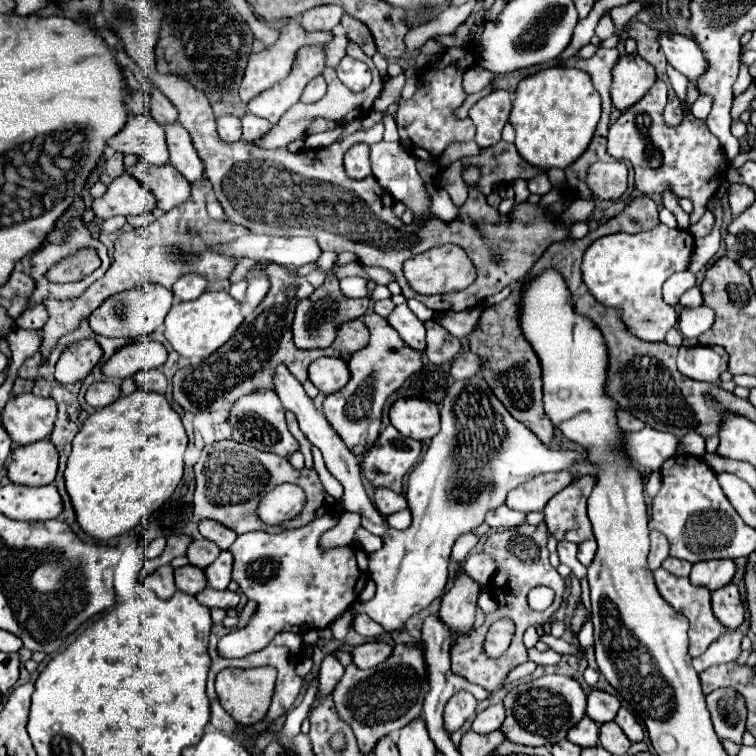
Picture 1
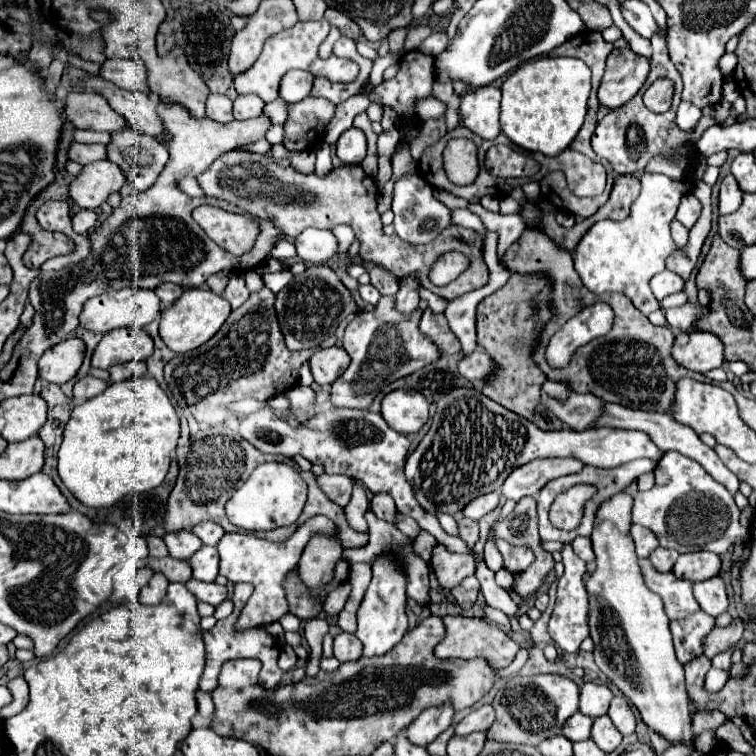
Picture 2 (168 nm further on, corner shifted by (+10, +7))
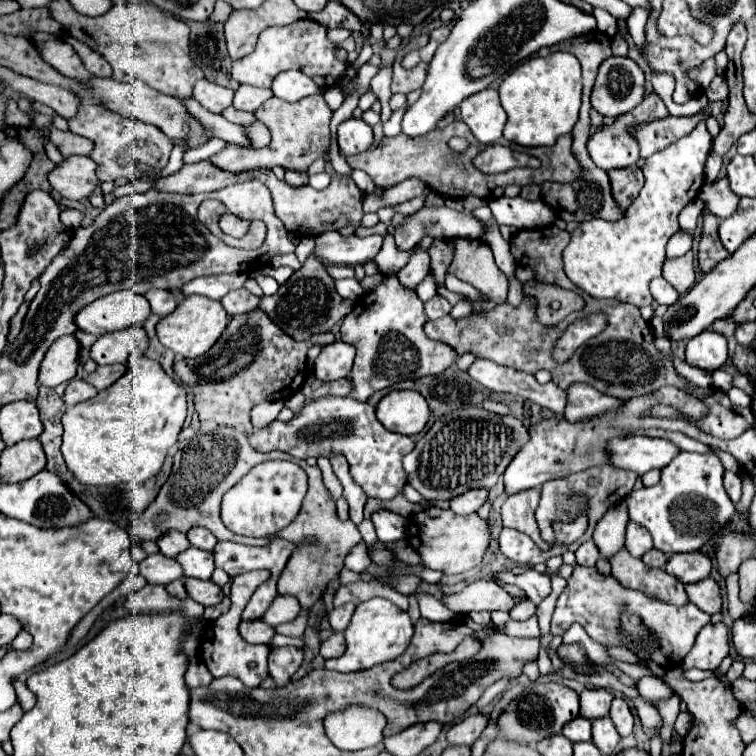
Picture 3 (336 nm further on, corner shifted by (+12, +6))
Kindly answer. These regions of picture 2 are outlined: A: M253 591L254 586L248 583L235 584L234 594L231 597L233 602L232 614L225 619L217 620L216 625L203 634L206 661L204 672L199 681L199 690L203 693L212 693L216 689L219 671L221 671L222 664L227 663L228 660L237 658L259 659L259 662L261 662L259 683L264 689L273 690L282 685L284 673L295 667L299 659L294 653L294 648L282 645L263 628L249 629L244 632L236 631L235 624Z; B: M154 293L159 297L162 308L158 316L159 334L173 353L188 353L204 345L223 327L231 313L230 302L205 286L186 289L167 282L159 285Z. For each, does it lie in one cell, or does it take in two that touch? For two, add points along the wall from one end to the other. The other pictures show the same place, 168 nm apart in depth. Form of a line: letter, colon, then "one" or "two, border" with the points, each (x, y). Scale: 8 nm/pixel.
A: two, border (282, 645), (277, 658), (277, 664), (284, 672)
B: two, border (184, 288), (177, 298), (162, 309)

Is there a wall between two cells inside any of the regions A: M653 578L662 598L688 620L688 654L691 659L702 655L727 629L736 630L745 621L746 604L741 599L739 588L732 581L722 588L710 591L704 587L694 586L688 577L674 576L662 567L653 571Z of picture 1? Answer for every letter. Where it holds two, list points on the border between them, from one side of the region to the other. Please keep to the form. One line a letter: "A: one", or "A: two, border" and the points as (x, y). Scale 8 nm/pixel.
A: two, border (710, 591), (711, 611), (727, 628)

